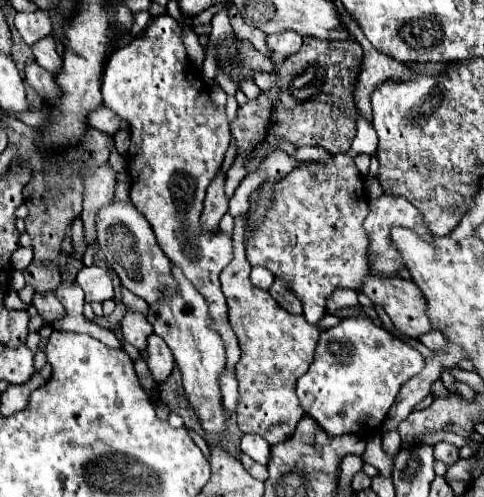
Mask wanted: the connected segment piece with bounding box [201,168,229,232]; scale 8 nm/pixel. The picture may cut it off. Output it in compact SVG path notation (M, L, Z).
M219 168L217 176L213 178L213 182L207 188L207 196L205 196L205 208L201 214L201 226L209 232L215 232L219 226L219 220L223 218L223 214L227 212L227 202L229 198L223 192L225 188L225 170Z

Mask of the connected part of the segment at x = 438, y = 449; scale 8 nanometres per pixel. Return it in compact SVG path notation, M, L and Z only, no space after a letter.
M439 442L439 444L435 444L435 460L441 460L443 464L451 466L459 460L459 448L453 444L447 444L447 442Z

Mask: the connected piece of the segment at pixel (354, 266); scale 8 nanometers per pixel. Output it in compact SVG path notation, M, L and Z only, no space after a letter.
M357 116L357 136L347 154L333 154L329 162L301 162L295 172L289 172L273 188L271 208L265 212L263 220L251 228L249 238L245 240L245 254L251 266L263 266L281 278L283 284L295 294L303 304L303 316L309 324L317 324L325 314L325 300L337 288L359 290L361 280L365 278L367 264L367 246L369 240L363 230L363 220L367 218L367 190L363 186L361 174L353 162L357 154L375 154L378 136L373 124L365 116Z

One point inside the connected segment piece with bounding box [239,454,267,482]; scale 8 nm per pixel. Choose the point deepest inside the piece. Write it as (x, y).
(256, 470)

